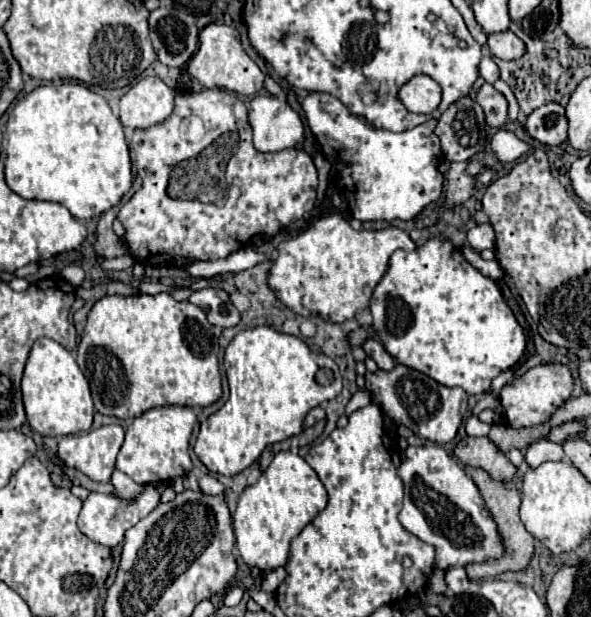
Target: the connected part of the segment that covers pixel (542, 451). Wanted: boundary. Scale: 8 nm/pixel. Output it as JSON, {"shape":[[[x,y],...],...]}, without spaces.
{"shape":[[[540,439],[538,443],[530,445],[528,451],[526,451],[526,463],[530,467],[538,467],[546,461],[560,461],[564,457],[564,451],[562,451],[562,445],[558,443],[550,443],[546,439]]]}

